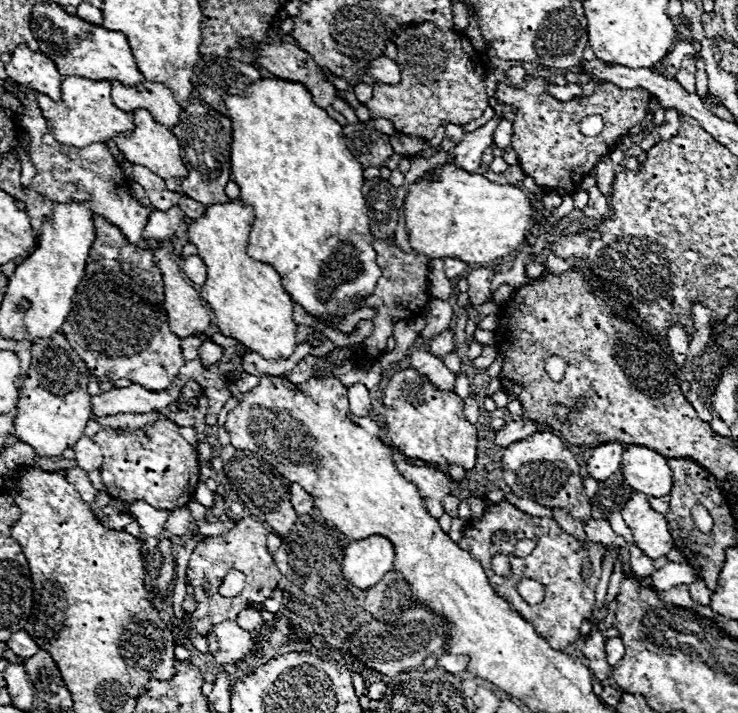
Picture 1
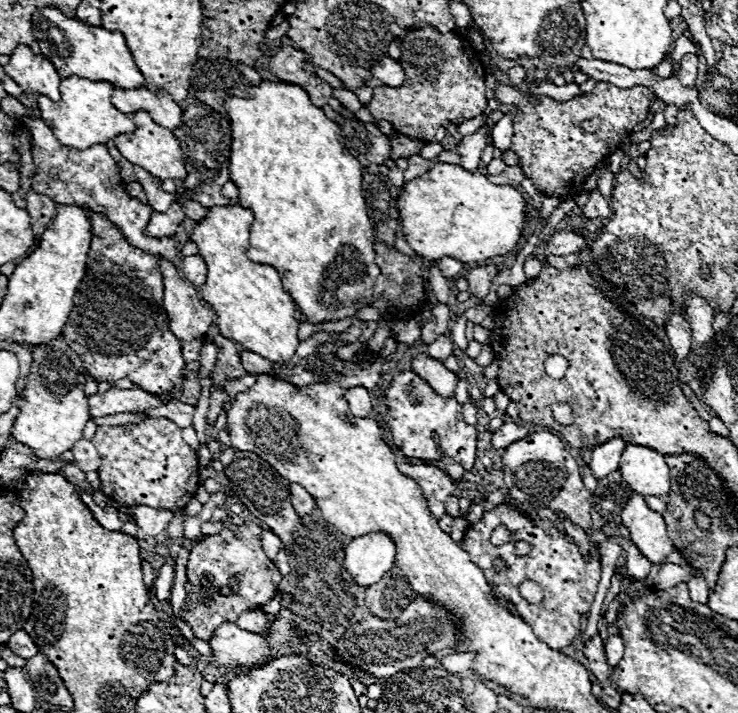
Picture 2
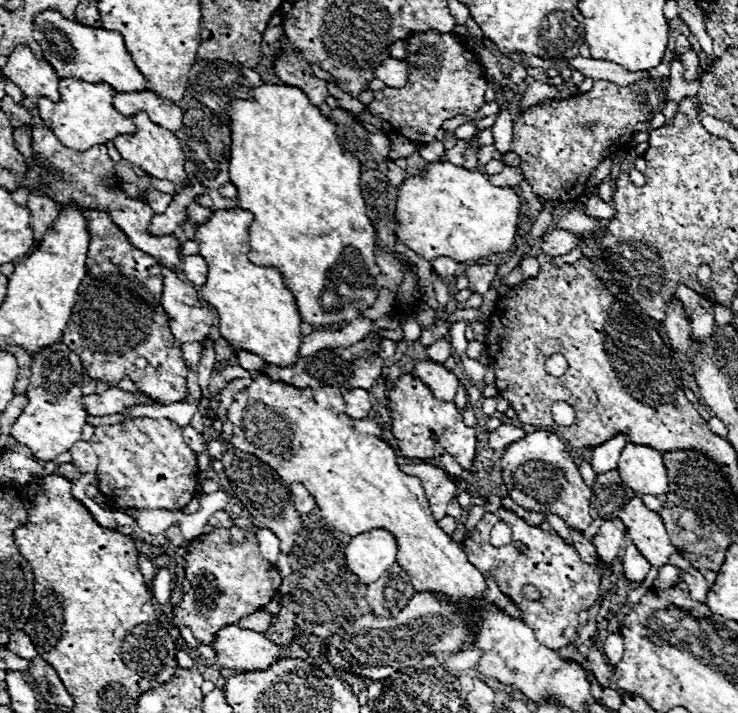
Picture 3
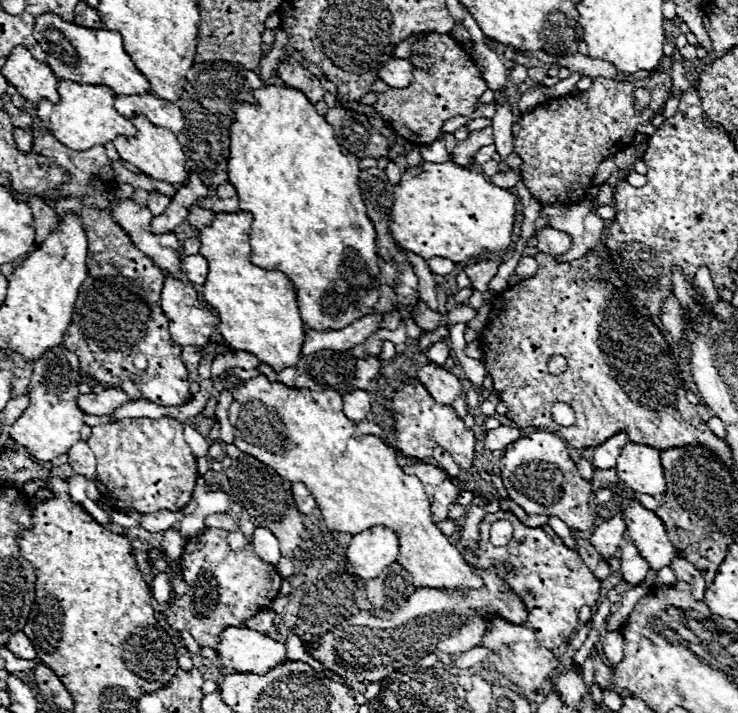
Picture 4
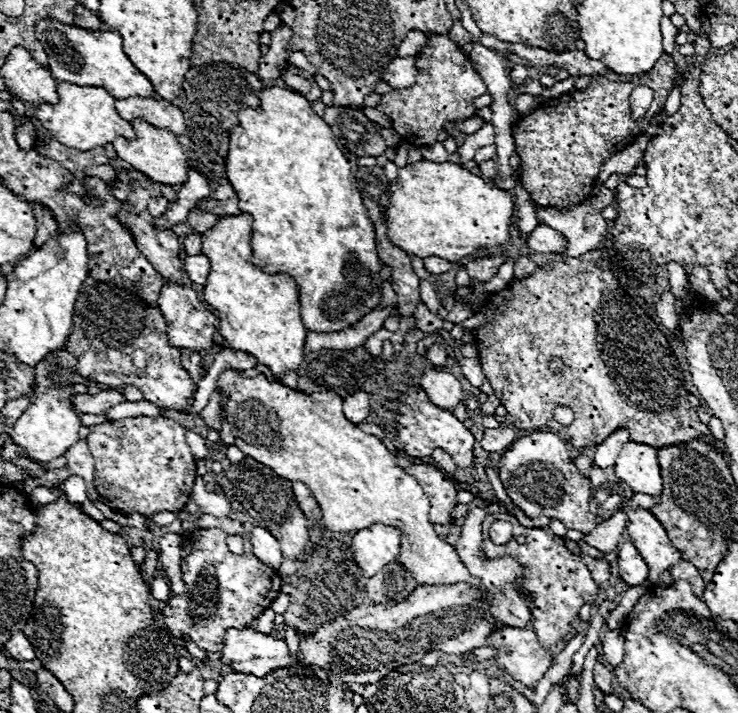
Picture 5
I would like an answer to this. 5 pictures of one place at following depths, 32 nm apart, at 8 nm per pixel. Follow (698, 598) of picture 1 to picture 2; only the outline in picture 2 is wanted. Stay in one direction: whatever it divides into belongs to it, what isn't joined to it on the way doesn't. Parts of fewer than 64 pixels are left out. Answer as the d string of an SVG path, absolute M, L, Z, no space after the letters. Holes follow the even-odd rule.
M696 570L692 572L692 580L688 582L688 590L690 590L690 598L692 598L694 602L706 604L708 594L710 594L710 588L706 586L706 580L704 580Z

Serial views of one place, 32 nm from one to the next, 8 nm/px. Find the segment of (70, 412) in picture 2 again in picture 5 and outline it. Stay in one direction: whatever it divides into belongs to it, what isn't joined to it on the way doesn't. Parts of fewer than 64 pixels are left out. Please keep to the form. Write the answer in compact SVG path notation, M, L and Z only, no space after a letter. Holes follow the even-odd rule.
M58 348L58 352L50 352L46 360L40 360L34 366L34 382L30 392L30 406L26 412L16 420L12 426L12 440L28 452L32 460L38 462L50 462L58 456L62 456L74 442L78 442L78 430L82 426L82 414L74 412L72 408L72 396L74 384L78 384L80 376L76 372L76 356L66 352L64 348Z

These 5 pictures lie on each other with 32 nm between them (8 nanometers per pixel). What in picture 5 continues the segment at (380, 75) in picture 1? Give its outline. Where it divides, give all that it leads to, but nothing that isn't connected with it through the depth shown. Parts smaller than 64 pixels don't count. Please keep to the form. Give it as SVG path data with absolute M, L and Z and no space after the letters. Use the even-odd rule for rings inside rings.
M394 58L390 66L386 66L386 72L382 74L384 82L392 88L408 88L416 82L416 66L414 58Z

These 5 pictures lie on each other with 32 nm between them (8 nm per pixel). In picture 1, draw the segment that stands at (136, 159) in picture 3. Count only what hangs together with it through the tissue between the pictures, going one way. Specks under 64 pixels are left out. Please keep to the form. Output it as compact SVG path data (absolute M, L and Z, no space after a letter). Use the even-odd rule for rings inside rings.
M138 108L132 112L132 120L134 120L134 130L132 132L122 132L118 136L114 136L112 140L116 142L118 150L124 154L124 158L132 164L140 164L148 170L152 170L154 174L158 174L160 178L184 178L188 174L184 158L182 158L182 148L180 148L180 140L162 124L158 124L152 114L144 108Z

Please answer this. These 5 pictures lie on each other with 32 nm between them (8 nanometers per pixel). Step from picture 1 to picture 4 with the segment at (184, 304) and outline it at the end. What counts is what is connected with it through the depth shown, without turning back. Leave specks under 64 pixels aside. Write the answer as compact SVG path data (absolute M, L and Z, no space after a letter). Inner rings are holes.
M164 274L164 288L162 288L160 304L162 304L162 310L166 312L168 330L170 330L170 336L174 336L176 344L180 344L180 346L200 346L204 350L208 348L212 328L218 326L218 318L198 300L198 292L190 284L184 284L182 280L178 280L170 274Z

